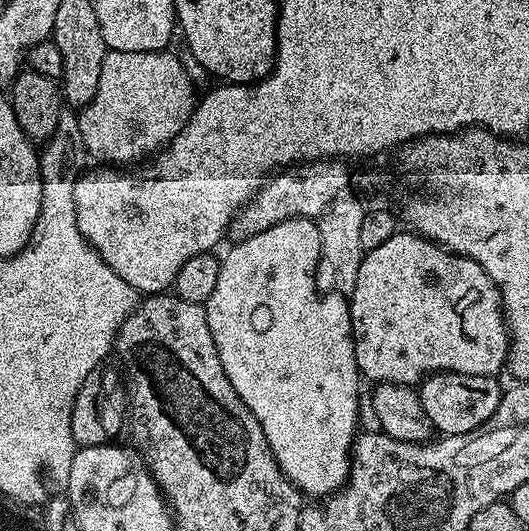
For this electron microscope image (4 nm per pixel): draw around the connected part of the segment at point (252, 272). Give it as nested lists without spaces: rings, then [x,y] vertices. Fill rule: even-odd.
[[[291,218],[274,228],[266,228],[266,232],[258,232],[258,236],[250,236],[246,240],[235,243],[228,255],[223,255],[218,272],[218,288],[210,292],[204,306],[206,320],[210,324],[210,336],[214,336],[214,348],[218,348],[218,360],[222,360],[222,368],[226,372],[226,380],[238,392],[238,396],[246,404],[246,408],[262,424],[262,432],[266,432],[266,440],[274,452],[280,471],[296,485],[301,495],[320,494],[327,496],[336,493],[350,473],[352,443],[358,434],[360,423],[360,397],[362,375],[354,356],[354,340],[352,339],[352,321],[348,311],[348,298],[335,292],[321,293],[316,288],[316,265],[320,262],[320,228],[313,219]]]

